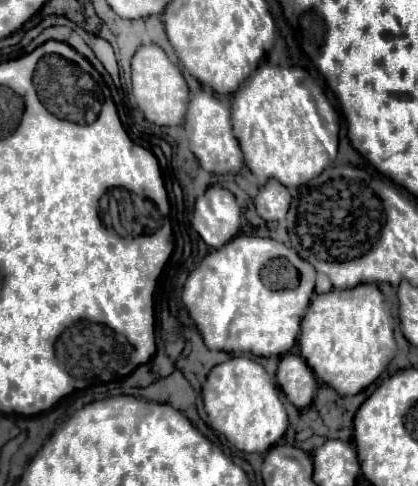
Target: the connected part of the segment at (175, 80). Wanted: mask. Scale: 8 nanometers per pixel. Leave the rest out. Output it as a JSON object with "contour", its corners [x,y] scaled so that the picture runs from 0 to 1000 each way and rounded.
{"contour":[[[335,95],[316,119],[316,189],[330,222],[344,230],[349,247],[378,259],[426,259],[440,247],[450,218],[450,177],[421,132],[407,128],[397,107],[373,95]]]}

